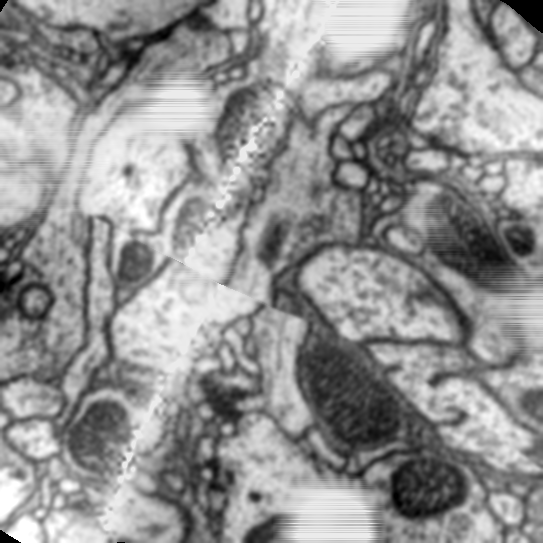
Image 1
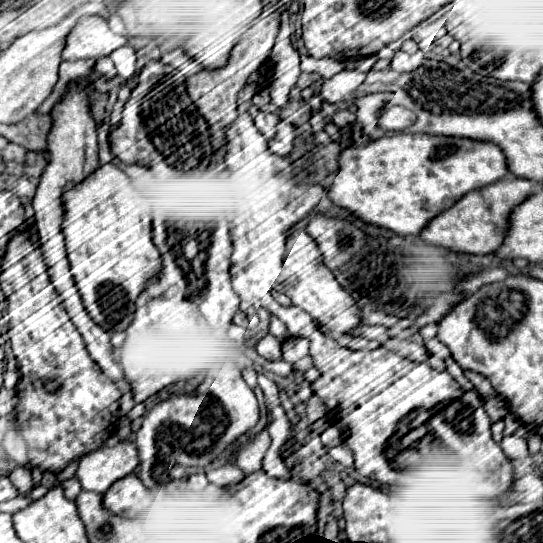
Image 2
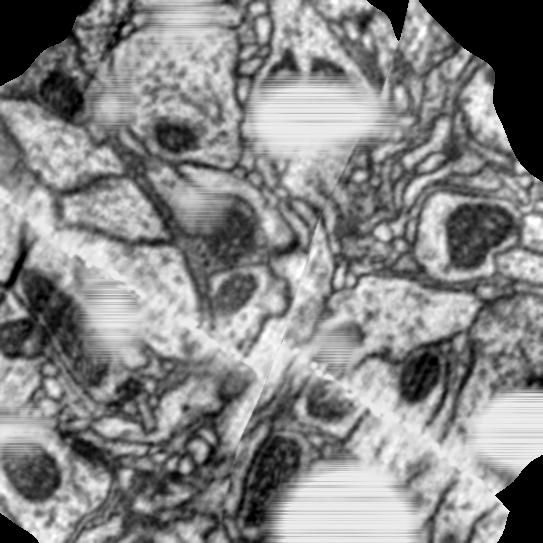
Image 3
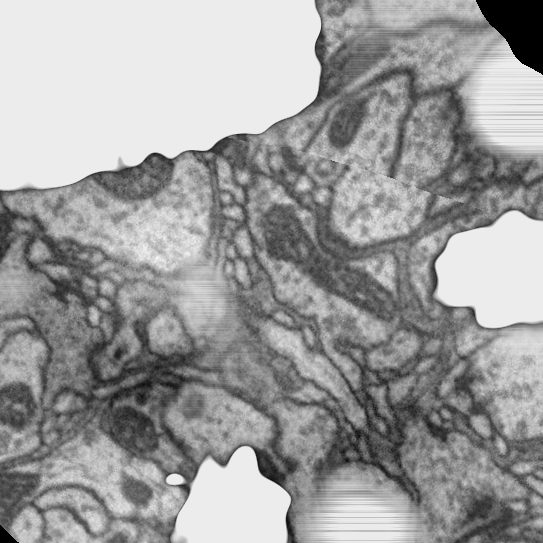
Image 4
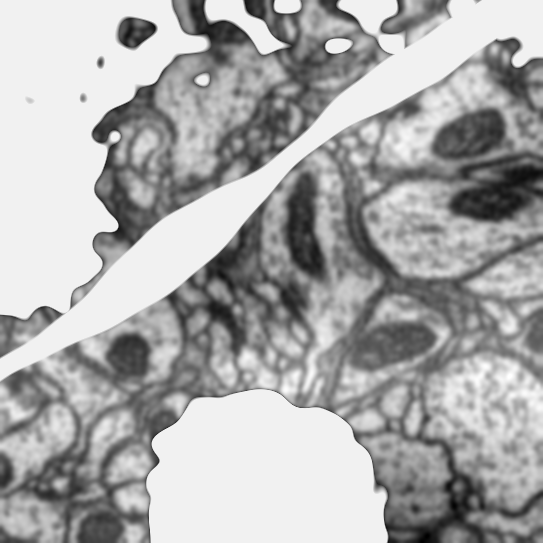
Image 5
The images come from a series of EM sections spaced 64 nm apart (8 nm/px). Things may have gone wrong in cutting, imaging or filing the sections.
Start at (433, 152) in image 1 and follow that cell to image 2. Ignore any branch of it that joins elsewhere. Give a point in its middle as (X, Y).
(346, 82)

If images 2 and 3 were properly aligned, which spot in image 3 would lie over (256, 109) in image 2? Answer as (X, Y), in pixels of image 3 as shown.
(189, 476)

